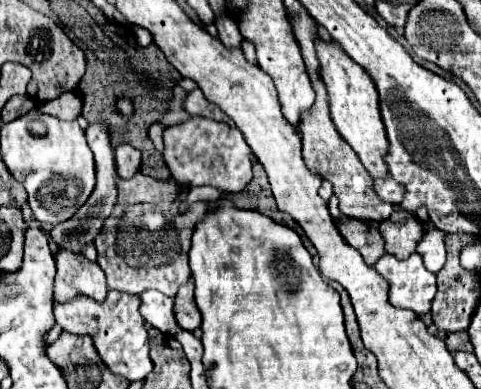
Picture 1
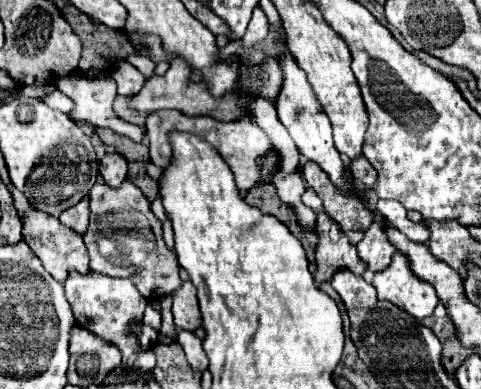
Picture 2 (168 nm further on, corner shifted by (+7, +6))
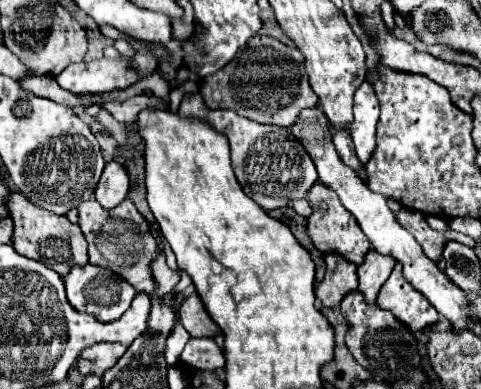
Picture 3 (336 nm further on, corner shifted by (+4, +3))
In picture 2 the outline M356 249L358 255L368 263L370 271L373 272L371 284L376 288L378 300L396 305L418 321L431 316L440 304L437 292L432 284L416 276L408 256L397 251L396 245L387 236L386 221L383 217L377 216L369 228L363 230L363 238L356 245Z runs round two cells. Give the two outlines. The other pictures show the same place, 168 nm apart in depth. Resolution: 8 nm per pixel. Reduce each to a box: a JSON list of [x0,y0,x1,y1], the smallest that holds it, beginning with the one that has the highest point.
[[356,216,397,273],[371,251,440,321]]

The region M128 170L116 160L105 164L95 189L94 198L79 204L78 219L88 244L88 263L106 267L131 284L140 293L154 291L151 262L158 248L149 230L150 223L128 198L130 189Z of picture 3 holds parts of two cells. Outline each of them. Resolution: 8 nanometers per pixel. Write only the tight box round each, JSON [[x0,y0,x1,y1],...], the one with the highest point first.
[[95,160,130,210],[78,198,158,293]]

